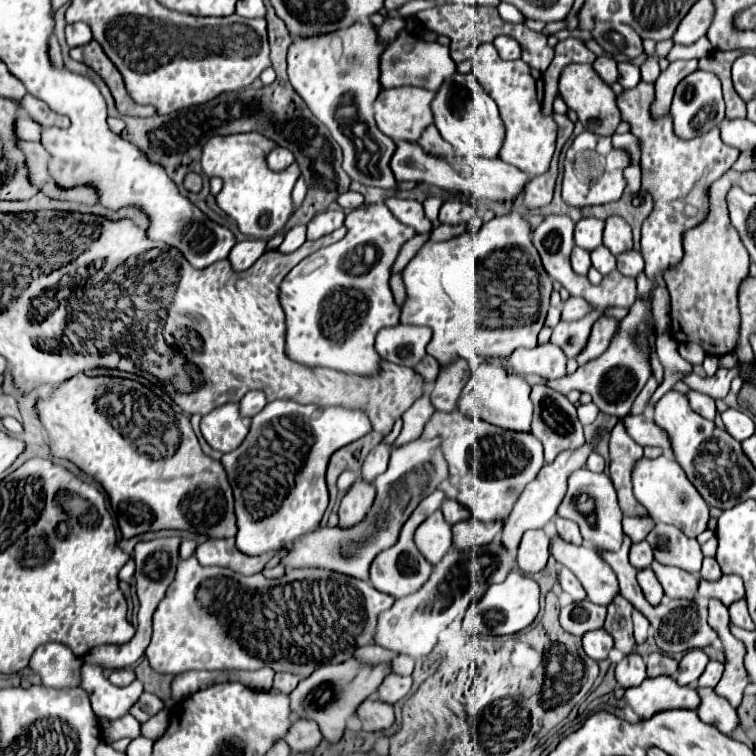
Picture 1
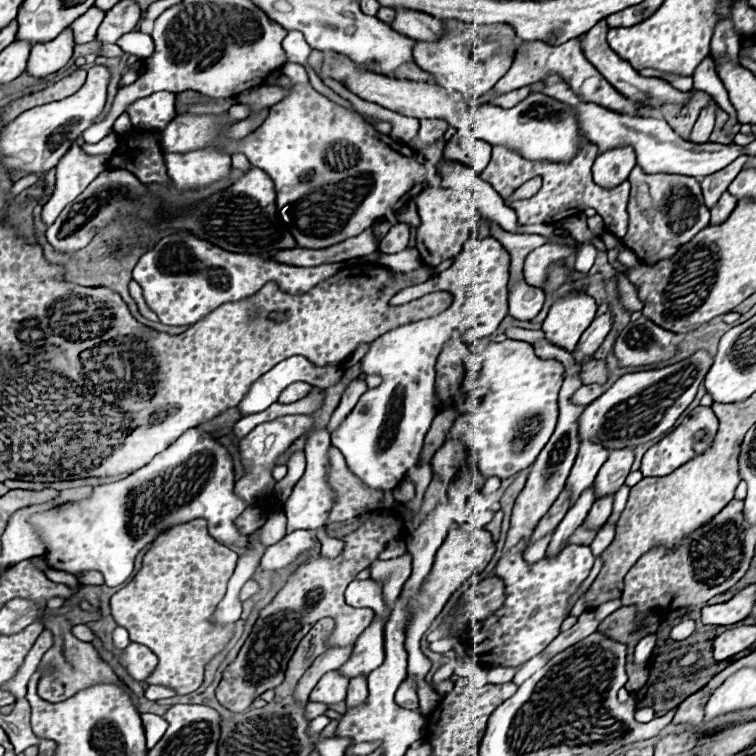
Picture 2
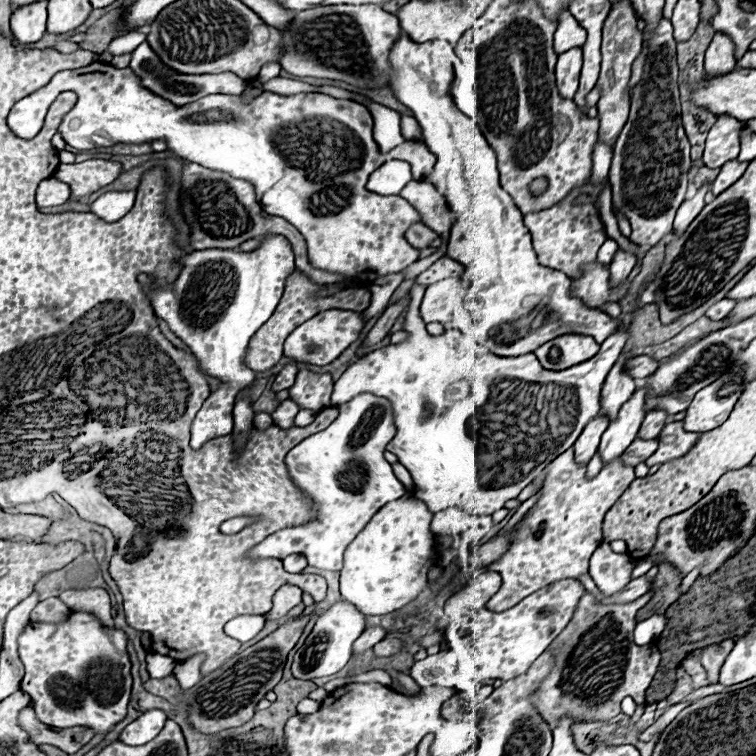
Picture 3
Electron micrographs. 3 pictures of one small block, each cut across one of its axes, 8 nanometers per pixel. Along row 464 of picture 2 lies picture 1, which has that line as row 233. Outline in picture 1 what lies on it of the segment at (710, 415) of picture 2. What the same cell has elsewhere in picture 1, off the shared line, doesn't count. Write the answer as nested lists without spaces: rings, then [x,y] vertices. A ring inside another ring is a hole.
[[[640,80],[640,84],[632,90],[622,90],[616,96],[616,104],[620,110],[620,118],[624,122],[630,124],[630,132],[640,140],[640,164],[642,164],[642,188],[648,188],[648,192],[654,198],[654,210],[652,214],[644,220],[642,224],[642,256],[646,262],[646,276],[654,280],[654,276],[662,274],[664,268],[670,268],[674,264],[680,262],[682,258],[682,234],[692,228],[692,224],[700,222],[704,218],[704,214],[708,212],[708,184],[712,184],[712,180],[718,180],[726,170],[730,170],[730,166],[736,162],[738,158],[738,150],[732,146],[726,146],[720,140],[720,130],[712,128],[710,132],[684,140],[680,136],[674,134],[672,128],[672,118],[670,114],[654,118],[650,114],[650,106],[654,102],[654,84],[648,84],[644,80]]]

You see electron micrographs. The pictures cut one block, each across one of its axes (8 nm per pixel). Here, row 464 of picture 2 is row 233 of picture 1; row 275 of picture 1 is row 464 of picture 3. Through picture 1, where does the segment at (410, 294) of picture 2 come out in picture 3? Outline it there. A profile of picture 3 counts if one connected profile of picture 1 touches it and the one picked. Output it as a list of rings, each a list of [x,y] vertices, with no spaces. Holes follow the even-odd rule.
[[[366,392],[342,404],[338,410],[340,416],[324,432],[312,434],[286,456],[290,476],[298,488],[318,504],[318,520],[270,534],[256,544],[256,548],[246,552],[248,560],[282,560],[290,554],[304,554],[310,566],[342,570],[348,544],[366,528],[368,520],[386,502],[398,500],[406,494],[404,486],[394,476],[392,466],[384,458],[388,442],[396,436],[392,402]]]

